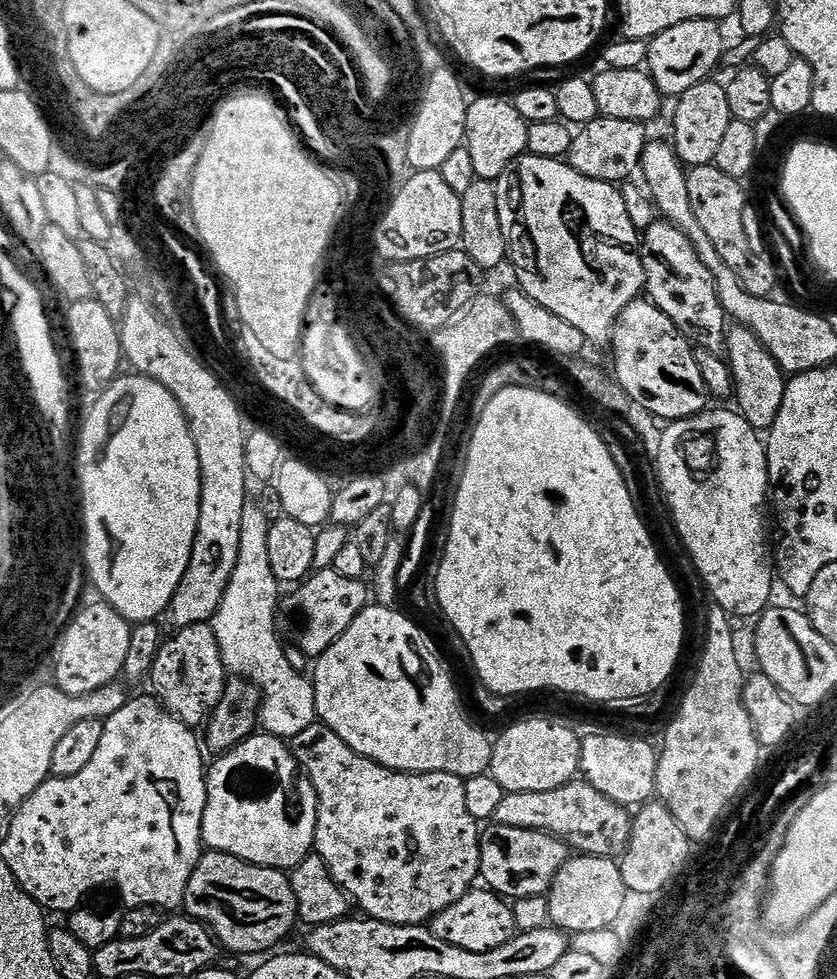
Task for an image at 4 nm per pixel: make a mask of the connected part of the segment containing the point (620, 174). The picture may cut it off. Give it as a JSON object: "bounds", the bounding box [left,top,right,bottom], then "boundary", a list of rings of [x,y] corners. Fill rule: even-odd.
{"bounds":[566,116,650,185],"boundary":[[[600,116],[591,120],[589,124],[583,125],[573,135],[566,162],[586,178],[615,185],[631,181],[634,177],[632,175],[636,176],[641,167],[643,150],[650,141],[650,135],[646,129],[644,124],[630,122],[626,118]]]}

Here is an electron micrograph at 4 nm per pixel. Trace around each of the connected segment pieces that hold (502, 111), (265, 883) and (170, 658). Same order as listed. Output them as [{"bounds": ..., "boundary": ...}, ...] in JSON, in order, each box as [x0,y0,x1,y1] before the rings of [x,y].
[{"bounds":[465,96,529,181],"boundary":[[[480,96],[468,105],[465,124],[465,141],[474,162],[474,174],[478,180],[499,181],[508,167],[515,165],[528,150],[526,134],[529,123],[518,114],[511,99],[500,96]]]},{"bounds":[183,851,298,956],"boundary":[[[205,851],[188,883],[184,895],[183,911],[196,920],[207,924],[212,935],[216,937],[221,949],[241,952],[248,956],[251,952],[264,952],[275,944],[280,944],[298,924],[296,899],[292,881],[281,869],[259,868],[257,864],[248,864],[224,852]]]},{"bounds":[151,623,226,730],"boundary":[[[196,623],[177,629],[161,644],[154,658],[151,691],[164,705],[164,711],[176,716],[193,730],[199,729],[199,724],[200,727],[207,725],[214,706],[218,706],[222,698],[225,683],[226,669],[219,652],[218,639],[209,623]]]}]

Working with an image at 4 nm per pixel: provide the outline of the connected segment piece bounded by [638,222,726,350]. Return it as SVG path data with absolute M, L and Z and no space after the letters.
M655 222L642 232L638 249L644 267L644 287L647 299L666 314L681 329L700 328L700 344L720 350L726 344L726 317L716 296L714 274L698 258L690 238L674 225Z

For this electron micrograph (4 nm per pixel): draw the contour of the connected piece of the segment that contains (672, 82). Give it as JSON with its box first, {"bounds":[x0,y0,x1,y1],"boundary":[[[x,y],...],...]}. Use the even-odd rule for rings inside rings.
{"bounds":[646,20,726,98],"boundary":[[[691,20],[670,26],[670,30],[662,30],[662,34],[647,41],[646,71],[658,86],[661,97],[678,98],[690,90],[690,86],[698,86],[698,82],[709,79],[715,73],[712,71],[718,68],[726,49],[720,28],[715,20]]]}

